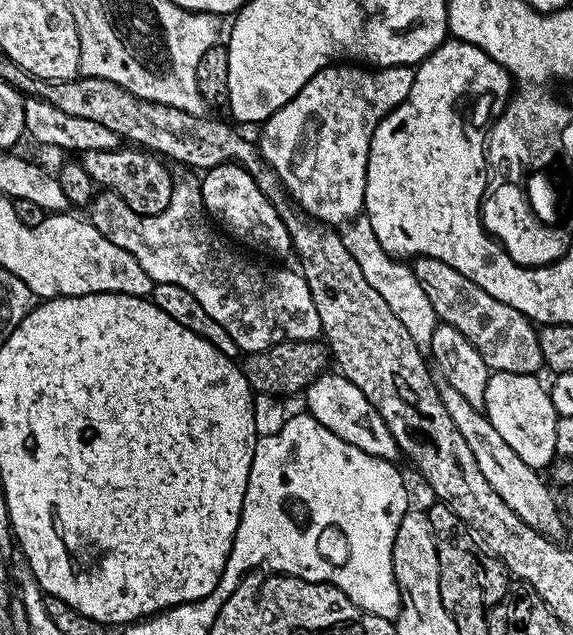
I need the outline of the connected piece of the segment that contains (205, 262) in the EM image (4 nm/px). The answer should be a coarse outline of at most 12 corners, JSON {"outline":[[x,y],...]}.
{"outline":[[199,180],[142,216],[96,195],[91,225],[155,284],[189,290],[240,353],[318,340],[302,271],[215,233]]}

